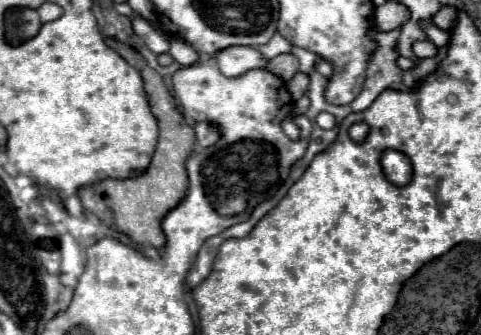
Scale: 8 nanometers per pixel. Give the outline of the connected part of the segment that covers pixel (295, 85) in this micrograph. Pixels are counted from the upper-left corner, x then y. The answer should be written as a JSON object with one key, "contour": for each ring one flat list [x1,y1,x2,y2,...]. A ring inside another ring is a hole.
{"contour":[[297,72,297,74,287,82,287,90,289,90,291,98,293,98,293,100,299,100,299,98,305,94,307,84,309,84,309,76]]}

